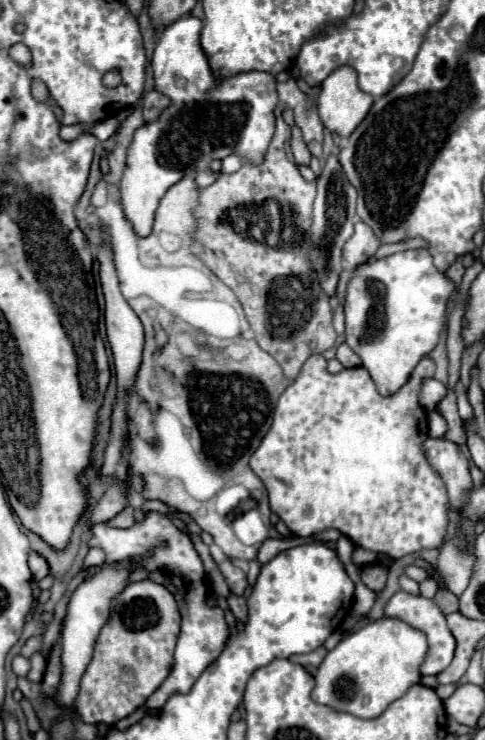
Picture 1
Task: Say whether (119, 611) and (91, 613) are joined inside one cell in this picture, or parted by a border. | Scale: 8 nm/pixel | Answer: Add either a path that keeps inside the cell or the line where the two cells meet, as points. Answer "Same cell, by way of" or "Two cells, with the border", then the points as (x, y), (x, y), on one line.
Two cells, with the border (79, 692), (81, 676), (91, 661), (96, 639), (108, 620), (111, 600), (118, 593), (121, 593), (122, 589), (129, 585), (129, 583)

